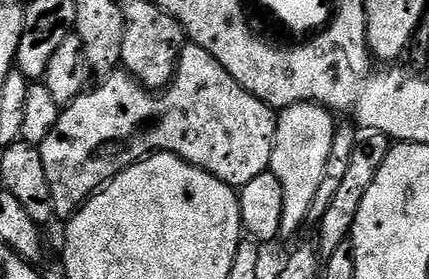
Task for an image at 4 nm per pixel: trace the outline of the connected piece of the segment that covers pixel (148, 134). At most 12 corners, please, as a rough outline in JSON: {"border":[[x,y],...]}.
{"border":[[205,49],[106,76],[38,144],[56,220],[160,151],[236,189],[276,112]]}

